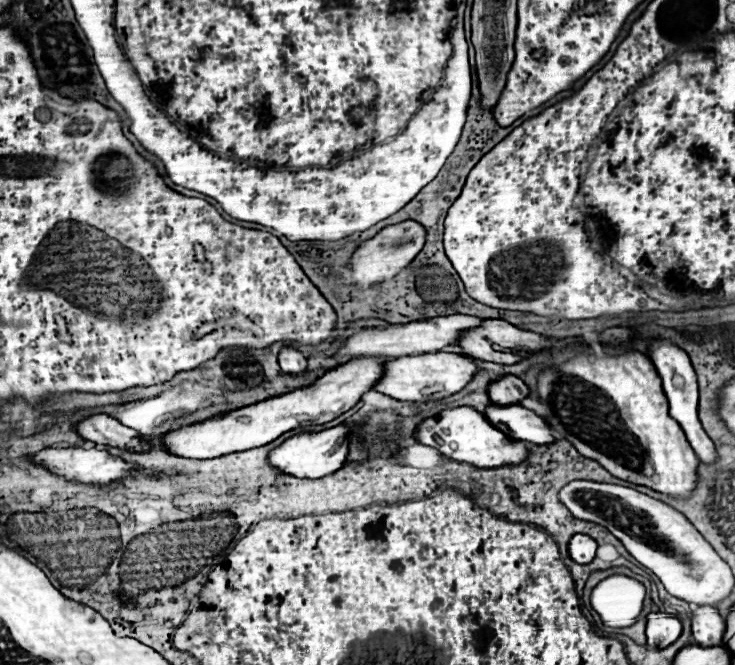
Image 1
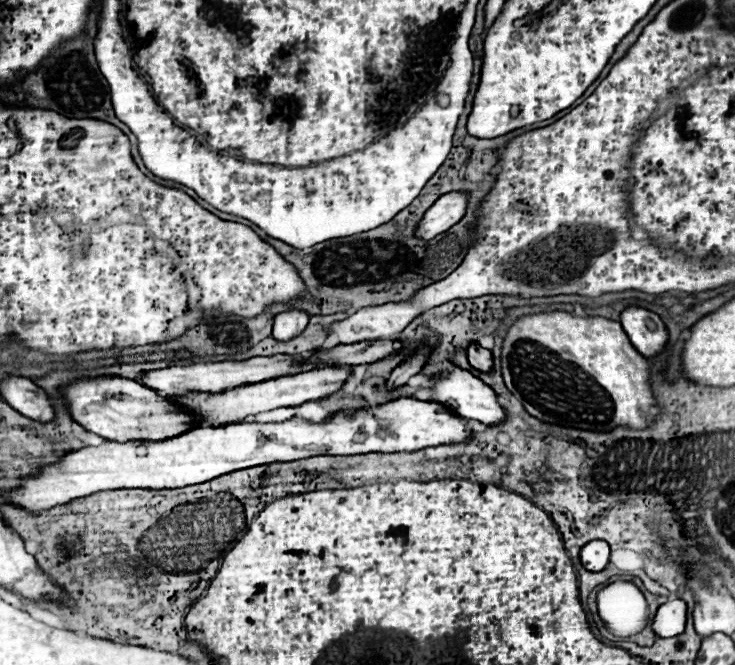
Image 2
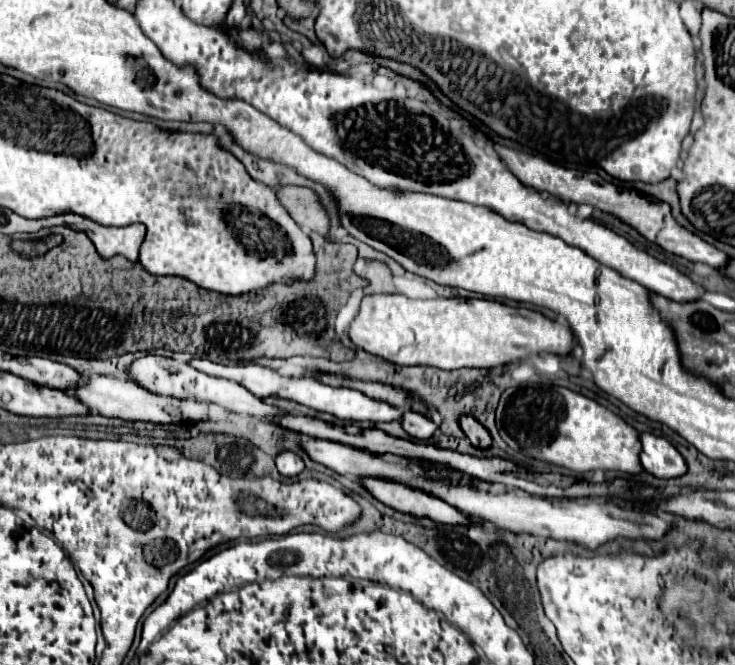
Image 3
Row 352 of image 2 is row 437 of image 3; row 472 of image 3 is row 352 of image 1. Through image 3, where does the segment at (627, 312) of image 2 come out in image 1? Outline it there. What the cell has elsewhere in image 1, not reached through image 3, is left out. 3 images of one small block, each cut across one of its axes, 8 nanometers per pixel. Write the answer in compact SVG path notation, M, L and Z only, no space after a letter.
M652 340L650 342L650 360L654 362L660 378L662 378L662 384L664 384L664 392L668 396L668 402L670 402L670 416L674 420L680 422L680 426L684 428L686 432L686 438L688 442L692 444L696 456L700 458L700 462L704 464L714 464L716 462L716 446L714 442L708 438L708 434L704 432L700 420L698 420L698 382L696 382L696 374L694 374L694 368L690 364L690 358L688 354L684 354L676 344L668 342L668 340Z

